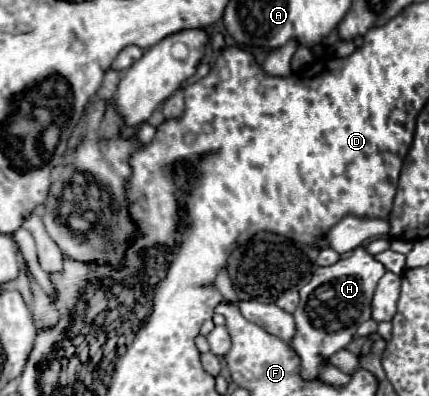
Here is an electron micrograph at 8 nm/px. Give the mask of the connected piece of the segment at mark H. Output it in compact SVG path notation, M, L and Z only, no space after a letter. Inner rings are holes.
M358 245L352 257L340 259L328 267L318 267L312 279L300 289L300 303L292 313L296 323L292 347L302 359L304 377L316 379L322 357L330 357L336 351L344 349L352 341L358 325L372 317L370 301L384 273L384 265L372 259L364 245Z

